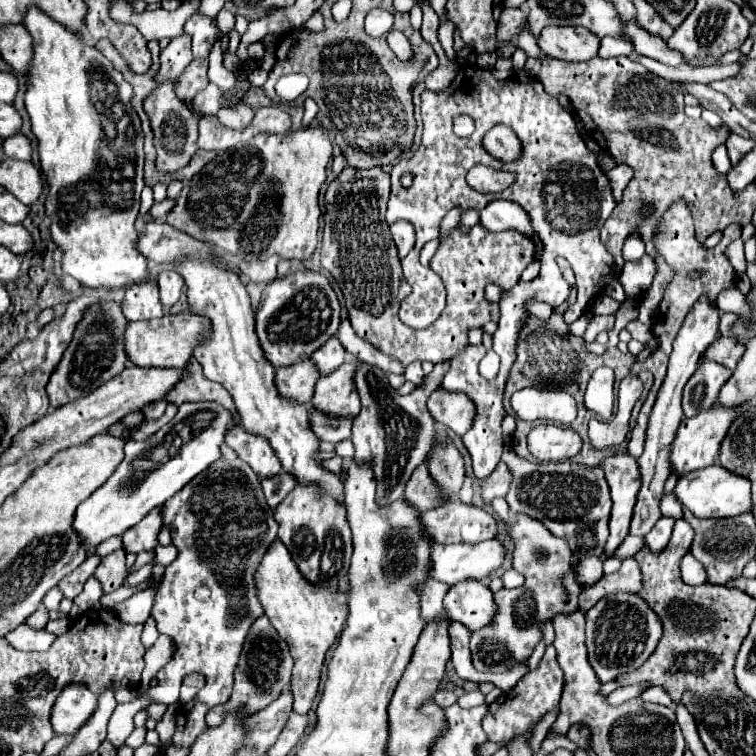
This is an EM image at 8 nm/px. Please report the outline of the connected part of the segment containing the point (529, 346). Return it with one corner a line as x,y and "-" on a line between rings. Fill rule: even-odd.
530,315
526,319
526,325
520,329
520,335
518,335
518,357
512,365
512,371
508,375
508,385
506,385
506,391
504,391
504,407
508,409
510,413
510,397
514,391
518,389
524,389
524,387
560,387
562,391
570,393
576,403
578,403
578,417
576,417
576,427
580,437
584,439
584,445
588,447
588,453
580,453
576,457
578,463
584,463
584,465
600,465
606,457
610,457
612,449
606,449
606,451
598,451
590,445
590,439
588,439
588,419
592,417
592,411
586,409
584,405
584,391
586,391
586,385
594,373
594,369
598,367
612,367
614,375
616,375
616,383
614,383
614,389
618,389
620,381
624,377
630,375
630,369
634,365
634,357
628,353
628,355
620,355
616,351
606,351
604,355
594,355
594,353
588,353
584,347
576,349
570,345
570,339
572,339
572,333
568,327
550,327
546,321
538,321
534,315
-
584,365
584,369
582,369

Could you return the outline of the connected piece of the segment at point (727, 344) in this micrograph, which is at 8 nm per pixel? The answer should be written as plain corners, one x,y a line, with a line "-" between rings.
718,337
710,347
708,351
704,353
704,359
708,361
716,361
728,369
736,369
740,357
744,353
744,345
738,345
738,341
730,339
730,337

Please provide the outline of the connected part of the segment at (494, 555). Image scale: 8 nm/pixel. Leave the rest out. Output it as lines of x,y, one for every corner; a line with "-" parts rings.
498,539
482,541
476,545
438,545
430,549
432,573
430,577
448,585
464,579
484,579
494,575
504,565
506,547

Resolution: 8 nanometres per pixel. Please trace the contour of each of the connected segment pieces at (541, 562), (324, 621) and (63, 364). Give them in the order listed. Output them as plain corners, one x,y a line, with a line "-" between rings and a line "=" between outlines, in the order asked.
518,515
510,529
516,539
512,553
512,567
526,573
526,583
518,589
502,589
494,593
498,611
490,625
478,629
470,637
472,663
476,669
500,669
498,663
526,661
534,645
542,639
540,623
552,619
556,613
570,613
578,609
578,593
582,587
576,583
576,559
562,537
554,537
540,521
=
274,541
268,553
264,555
256,573
256,585
258,585
258,599
270,623
288,643
290,655
294,657
292,669
294,713
308,713
318,693
324,655
332,647
338,633
342,631
342,625
348,619
348,599
344,593
340,593
340,589
322,589
320,585
310,585
310,581
306,581
306,577
298,573
298,567
294,565
282,541
=
98,301
86,309
82,321
78,321
74,337
66,347
60,363
56,365
46,391
50,397
50,405
60,407
86,393
94,391
114,375
124,369
126,363
126,349
124,349
124,331
126,331
126,317
122,317
122,301

